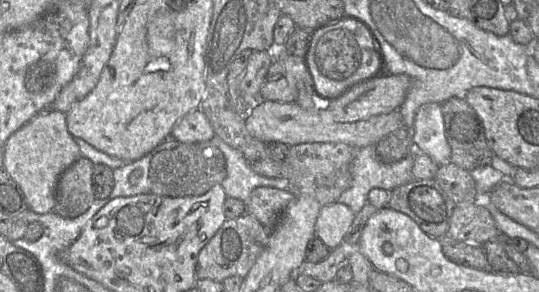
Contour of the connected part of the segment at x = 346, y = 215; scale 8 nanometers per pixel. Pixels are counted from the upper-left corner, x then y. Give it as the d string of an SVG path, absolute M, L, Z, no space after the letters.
M334 202L323 205L315 224L315 237L318 237L330 250L342 244L355 213L345 204Z

